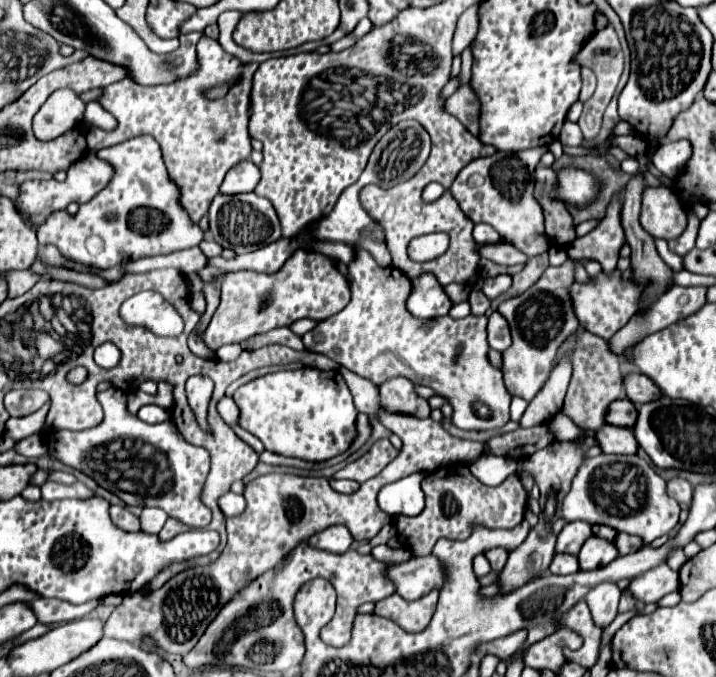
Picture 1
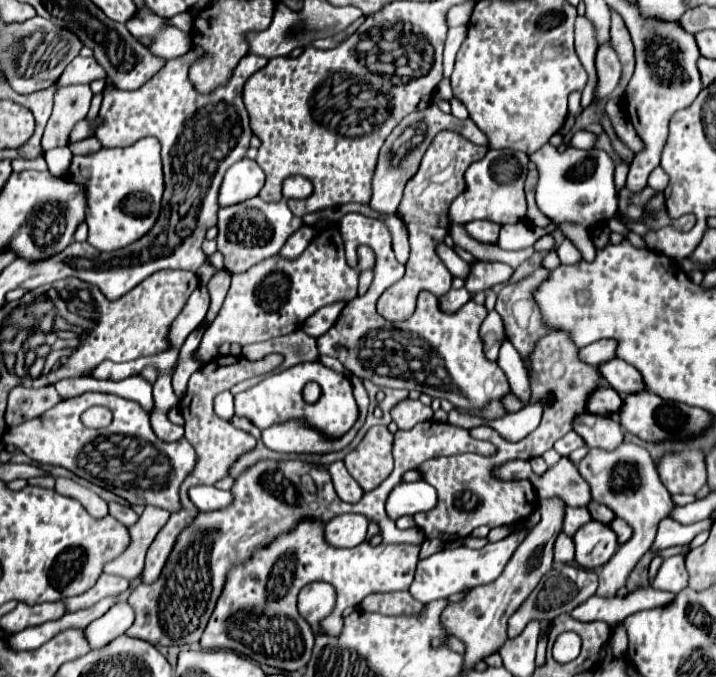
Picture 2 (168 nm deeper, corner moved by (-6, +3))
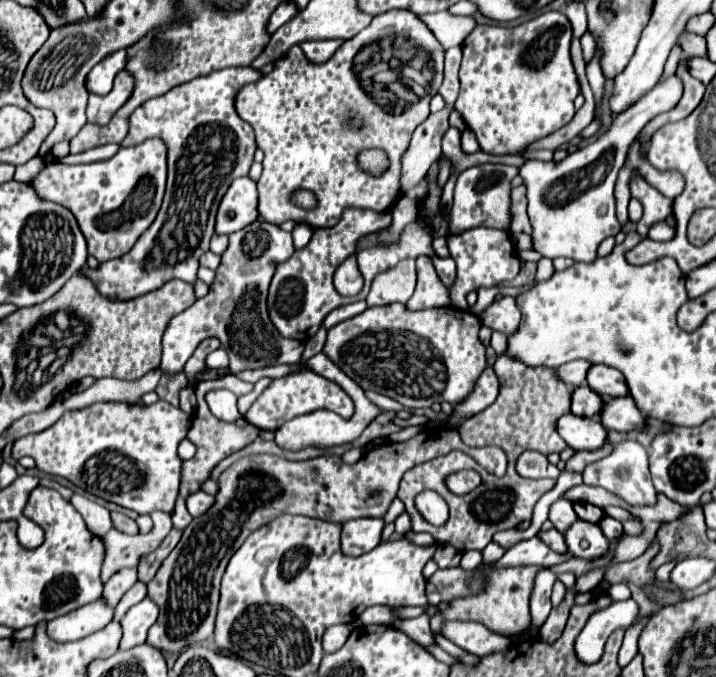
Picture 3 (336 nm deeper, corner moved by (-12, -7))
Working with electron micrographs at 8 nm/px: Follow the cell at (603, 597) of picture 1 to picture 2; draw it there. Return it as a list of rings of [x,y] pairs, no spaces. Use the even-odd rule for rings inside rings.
[[[620,444],[616,450],[600,450],[600,448],[590,448],[588,454],[582,458],[578,464],[578,470],[582,478],[590,484],[592,488],[592,500],[606,504],[614,514],[622,520],[626,520],[632,528],[632,540],[626,542],[604,568],[600,568],[600,586],[598,586],[598,596],[616,596],[616,590],[626,584],[628,574],[632,572],[634,564],[650,550],[654,536],[656,536],[656,526],[662,518],[668,518],[670,510],[674,508],[670,492],[662,486],[656,466],[648,454],[646,448],[636,446],[636,444]]]

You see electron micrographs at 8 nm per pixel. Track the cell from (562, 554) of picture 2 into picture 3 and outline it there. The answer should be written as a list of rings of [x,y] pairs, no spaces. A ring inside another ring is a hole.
[[[552,528],[552,530],[548,530],[548,532],[538,532],[538,536],[540,536],[554,552],[558,552],[558,554],[568,554],[568,546],[566,546],[566,542],[564,542],[564,536],[562,536],[556,528]]]

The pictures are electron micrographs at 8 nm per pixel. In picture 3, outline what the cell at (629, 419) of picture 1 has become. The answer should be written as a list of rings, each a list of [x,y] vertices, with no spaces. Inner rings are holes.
[[[588,386],[576,388],[572,392],[572,414],[576,416],[594,416],[600,414],[604,408],[604,400]]]

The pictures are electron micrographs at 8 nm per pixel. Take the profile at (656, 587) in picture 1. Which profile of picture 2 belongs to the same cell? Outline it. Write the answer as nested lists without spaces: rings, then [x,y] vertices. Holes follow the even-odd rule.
[[[672,556],[666,558],[652,582],[652,588],[656,590],[668,590],[668,592],[680,592],[688,584],[688,572],[684,566],[684,556]]]

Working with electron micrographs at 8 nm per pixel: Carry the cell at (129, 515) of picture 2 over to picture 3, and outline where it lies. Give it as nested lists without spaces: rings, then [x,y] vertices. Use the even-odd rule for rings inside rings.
[[[112,512],[112,522],[114,522],[114,528],[124,532],[124,534],[136,534],[138,532],[138,526],[132,518],[120,514],[120,512]]]

